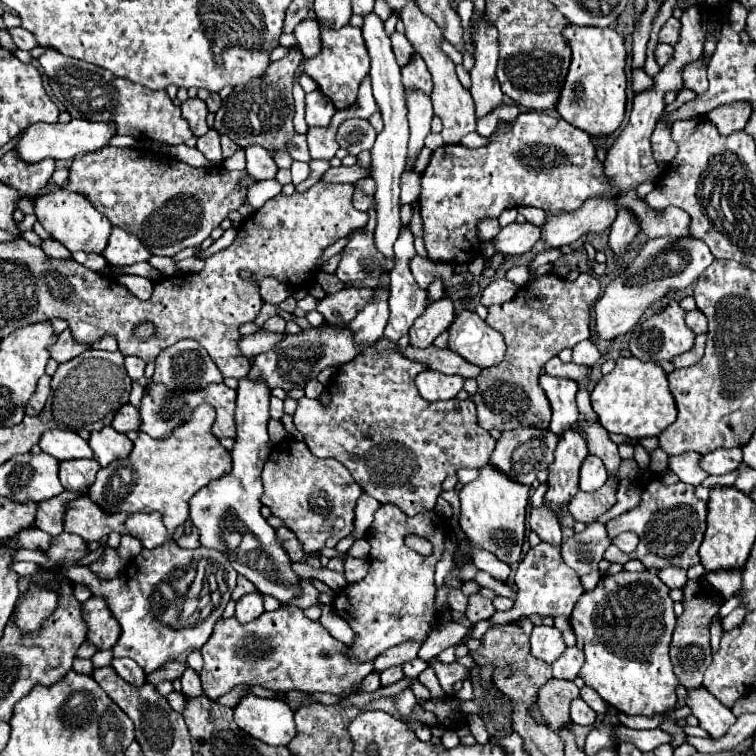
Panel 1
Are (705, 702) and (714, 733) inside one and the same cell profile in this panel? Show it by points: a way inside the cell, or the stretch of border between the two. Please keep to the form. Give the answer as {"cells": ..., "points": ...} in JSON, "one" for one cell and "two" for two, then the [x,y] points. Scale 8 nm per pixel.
{"cells":"one","points":[[715,718]]}

